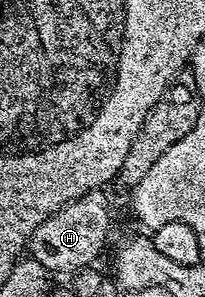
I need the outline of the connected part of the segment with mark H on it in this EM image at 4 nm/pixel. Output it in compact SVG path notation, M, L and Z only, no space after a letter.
M94 189L50 213L45 223L33 231L29 242L30 260L41 263L51 275L71 275L78 269L94 266L111 233L111 209L107 206L105 194L103 189Z

